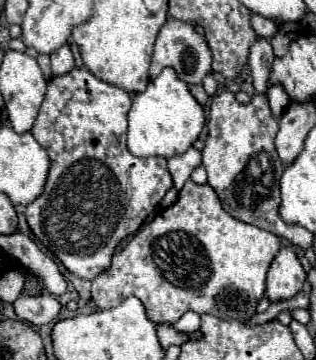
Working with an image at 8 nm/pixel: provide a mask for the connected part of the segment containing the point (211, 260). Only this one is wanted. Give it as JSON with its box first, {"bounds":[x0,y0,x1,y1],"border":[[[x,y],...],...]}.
{"bounds":[92,179,282,323],"border":[[[188,179],[176,203],[144,223],[136,235],[114,253],[112,267],[92,281],[92,301],[100,309],[112,309],[120,305],[122,299],[136,295],[146,305],[148,317],[154,323],[176,323],[186,311],[198,315],[208,313],[226,321],[246,321],[254,315],[258,301],[264,297],[264,279],[280,245],[282,243],[274,233],[228,215],[210,185],[196,185]]]}

